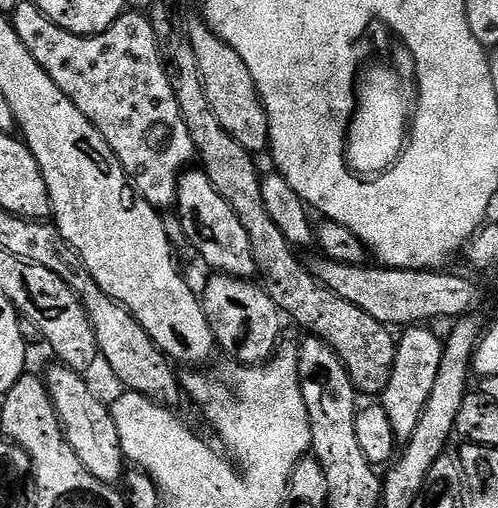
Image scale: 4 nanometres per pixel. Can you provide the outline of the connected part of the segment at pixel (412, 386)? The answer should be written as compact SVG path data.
M413 325L399 336L393 373L382 394L382 406L390 417L390 425L394 425L397 440L404 445L414 437L414 429L418 429L418 417L422 417L422 409L426 409L426 401L430 401L430 393L442 365L444 339L436 336L432 329L428 325Z

